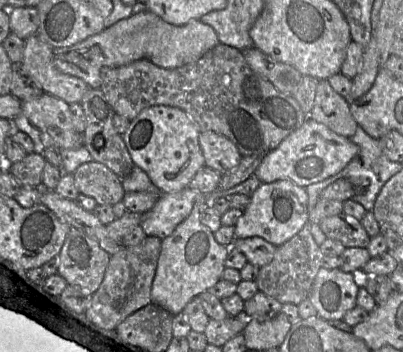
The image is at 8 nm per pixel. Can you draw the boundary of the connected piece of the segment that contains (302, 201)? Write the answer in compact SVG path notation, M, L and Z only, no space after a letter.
M278 180L261 183L251 201L234 226L235 239L261 237L278 247L295 236L308 224L309 197L304 187L291 181Z

